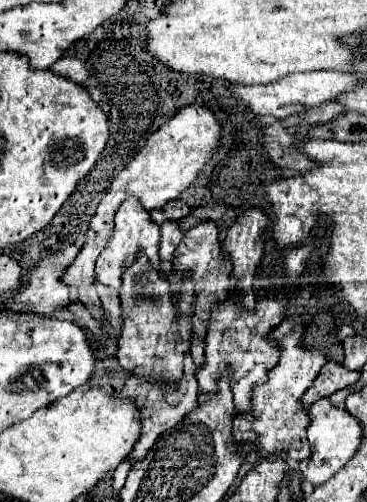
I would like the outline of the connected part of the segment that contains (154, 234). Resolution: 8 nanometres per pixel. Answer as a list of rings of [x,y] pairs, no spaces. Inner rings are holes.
[[[127,197],[123,201],[123,205],[115,213],[115,231],[113,231],[113,237],[109,239],[107,247],[101,251],[101,255],[97,259],[97,265],[95,265],[97,281],[103,283],[103,285],[109,285],[113,289],[119,289],[121,275],[133,263],[137,251],[145,251],[145,255],[149,257],[149,261],[159,271],[165,271],[165,267],[161,267],[161,259],[157,257],[159,241],[161,241],[161,229],[157,227],[157,223],[151,221],[149,213],[143,209],[143,205],[141,205],[141,201],[137,201],[137,197]]]

